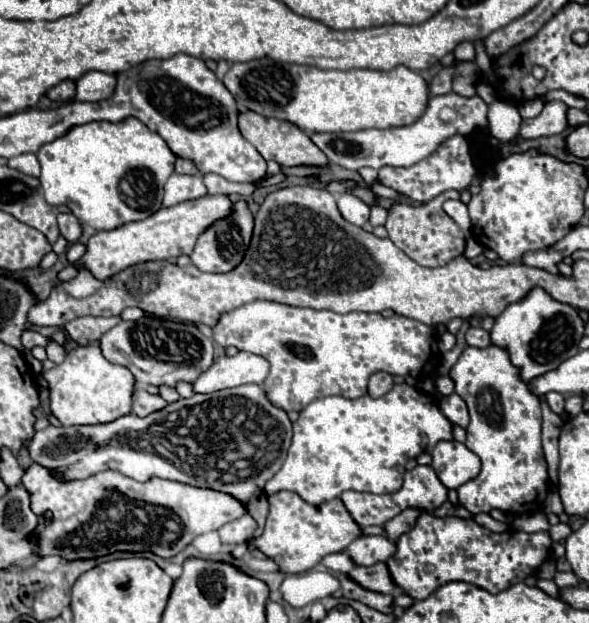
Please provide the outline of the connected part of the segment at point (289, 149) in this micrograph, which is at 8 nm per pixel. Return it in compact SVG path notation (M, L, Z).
M252 110L240 112L238 114L238 128L242 136L266 158L266 160L276 160L280 166L298 166L298 164L308 164L308 166L324 166L328 162L326 154L310 140L308 134L304 134L300 128L296 128L290 122L278 120L278 118L264 118L262 114L256 114Z

